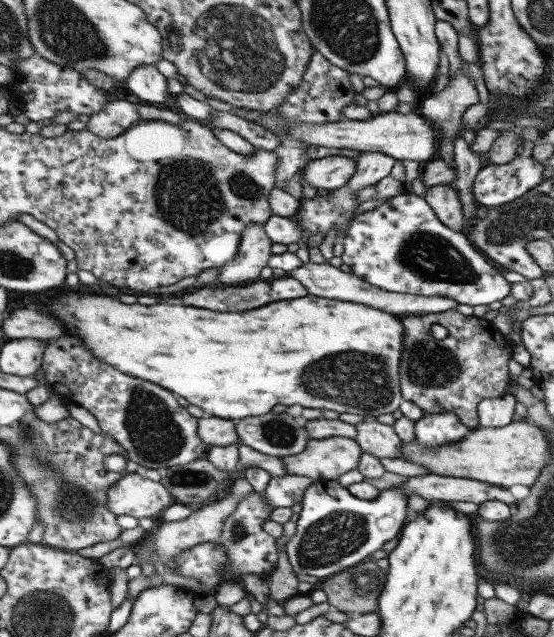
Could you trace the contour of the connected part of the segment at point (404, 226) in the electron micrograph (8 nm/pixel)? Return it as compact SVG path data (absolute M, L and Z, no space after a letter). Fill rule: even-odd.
M415 194L391 196L372 210L355 214L340 241L343 245L342 263L349 265L352 274L359 279L385 291L447 298L471 307L500 302L510 293L510 283L501 276L499 268L472 245L465 230L456 232L443 225L427 202Z

